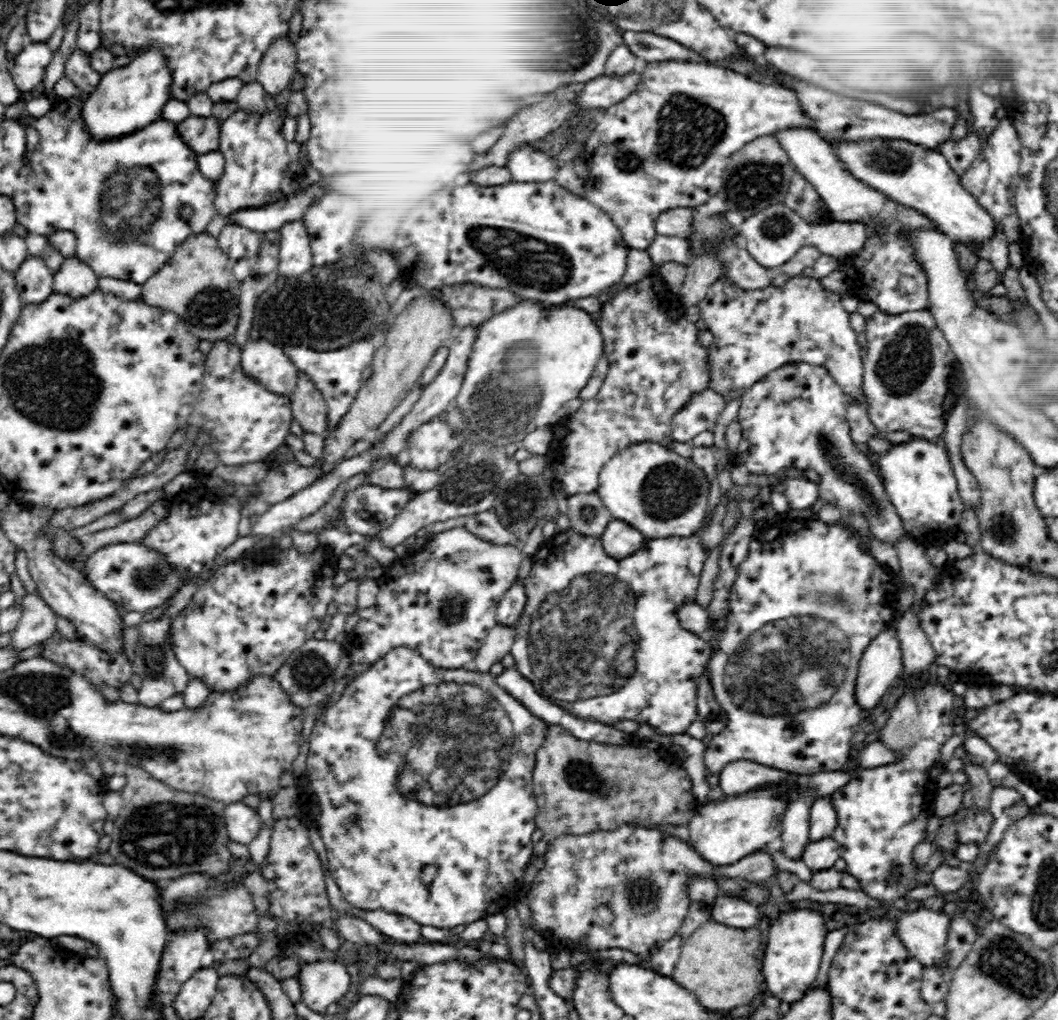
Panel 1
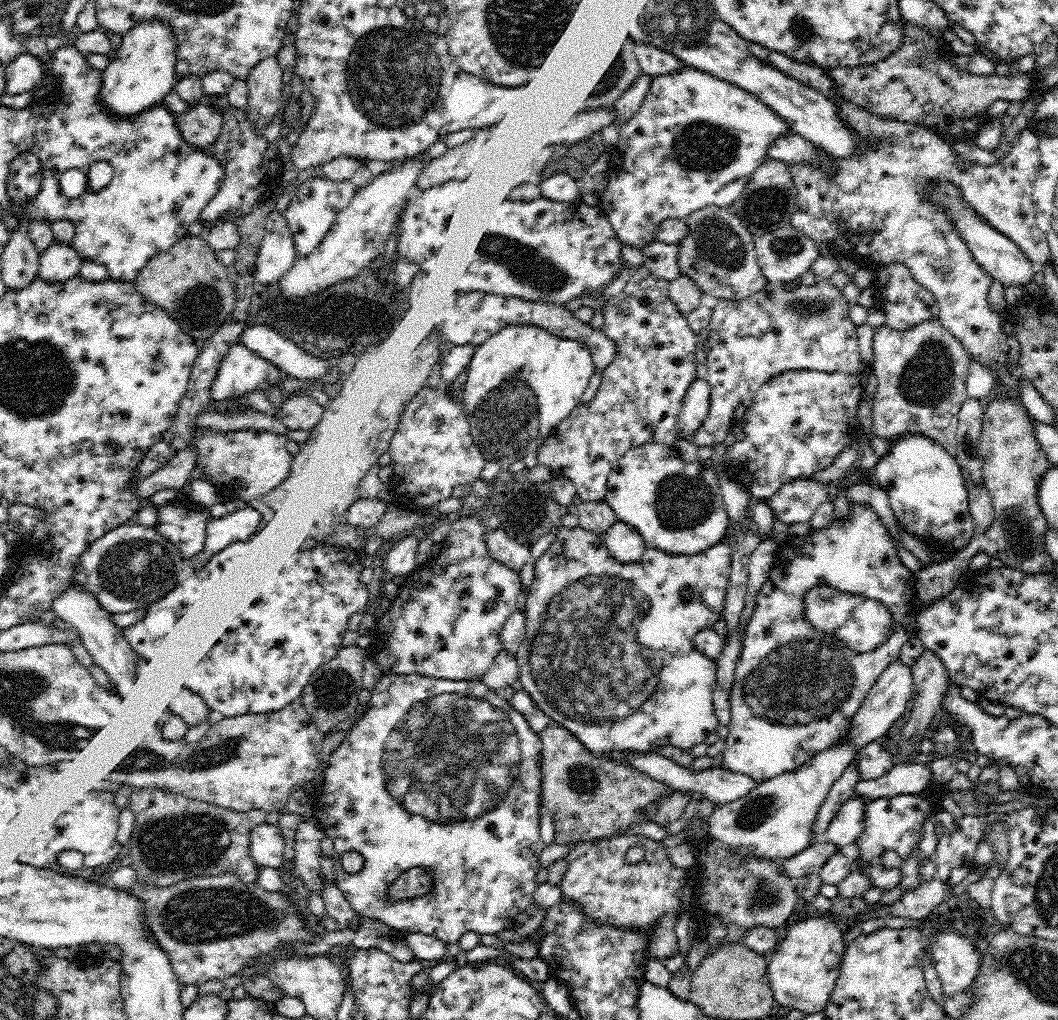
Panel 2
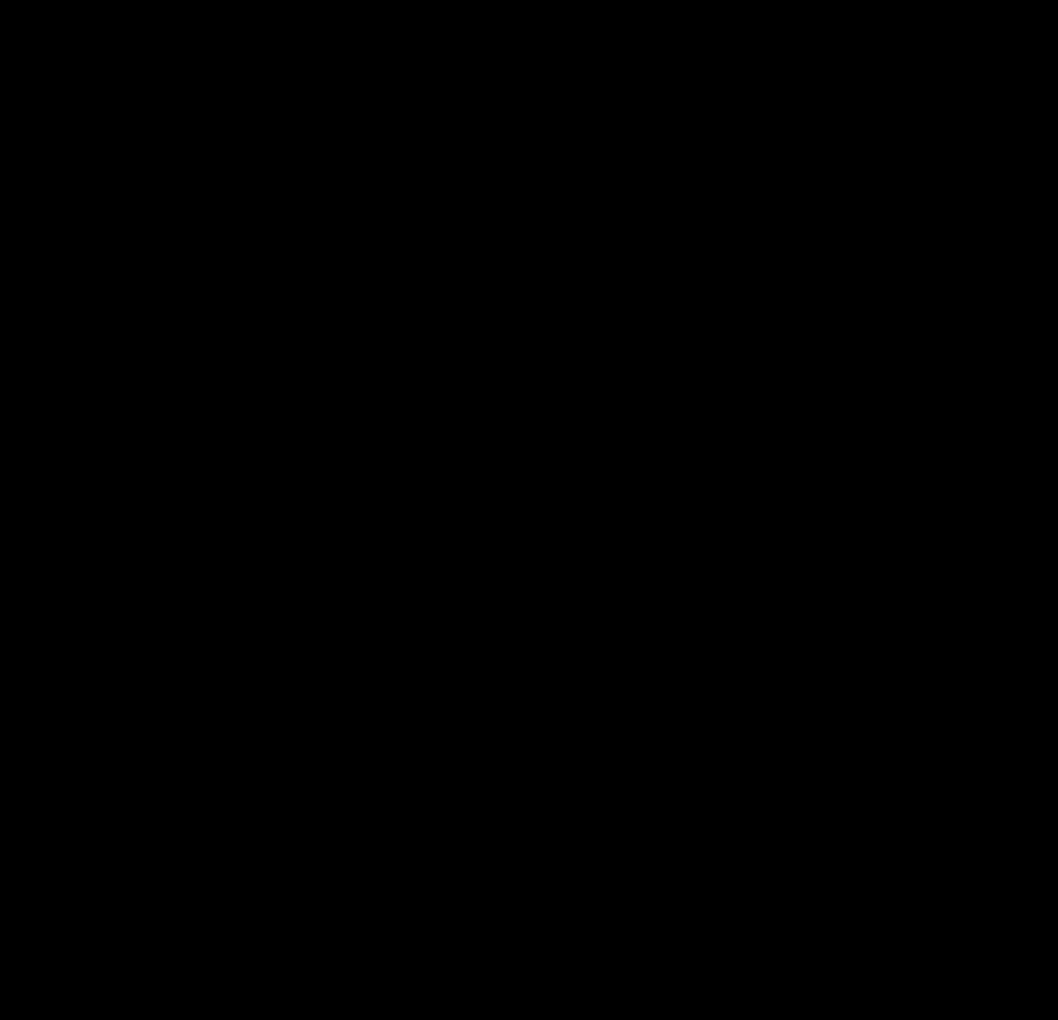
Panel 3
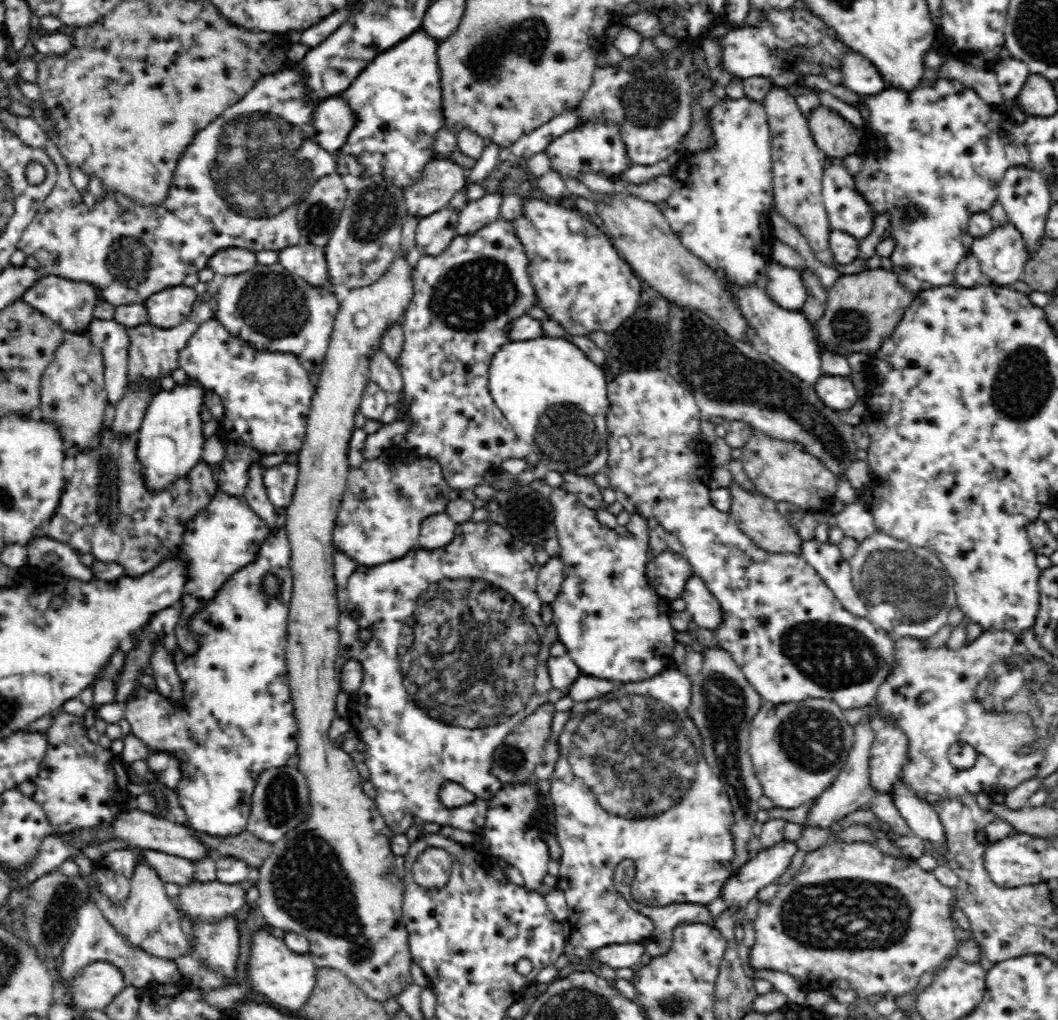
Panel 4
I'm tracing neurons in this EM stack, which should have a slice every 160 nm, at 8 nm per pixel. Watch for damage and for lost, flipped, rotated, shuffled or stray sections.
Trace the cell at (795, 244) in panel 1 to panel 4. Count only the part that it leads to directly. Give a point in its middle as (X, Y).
(308, 261)

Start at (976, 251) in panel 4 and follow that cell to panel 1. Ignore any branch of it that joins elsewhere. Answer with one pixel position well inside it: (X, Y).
(72, 278)

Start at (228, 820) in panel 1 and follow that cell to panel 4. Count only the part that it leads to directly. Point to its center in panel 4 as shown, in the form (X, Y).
(764, 867)

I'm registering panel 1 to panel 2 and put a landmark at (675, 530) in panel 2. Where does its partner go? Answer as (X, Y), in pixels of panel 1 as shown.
(668, 525)

